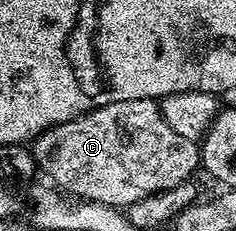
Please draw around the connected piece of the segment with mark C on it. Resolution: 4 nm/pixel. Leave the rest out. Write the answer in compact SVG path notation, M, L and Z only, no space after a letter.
M151 98L98 106L74 120L51 126L35 138L30 149L36 157L37 167L52 177L53 187L76 200L117 208L127 208L146 196L178 188L178 184L189 181L192 173L201 169L199 145L174 132L160 111L160 102Z

